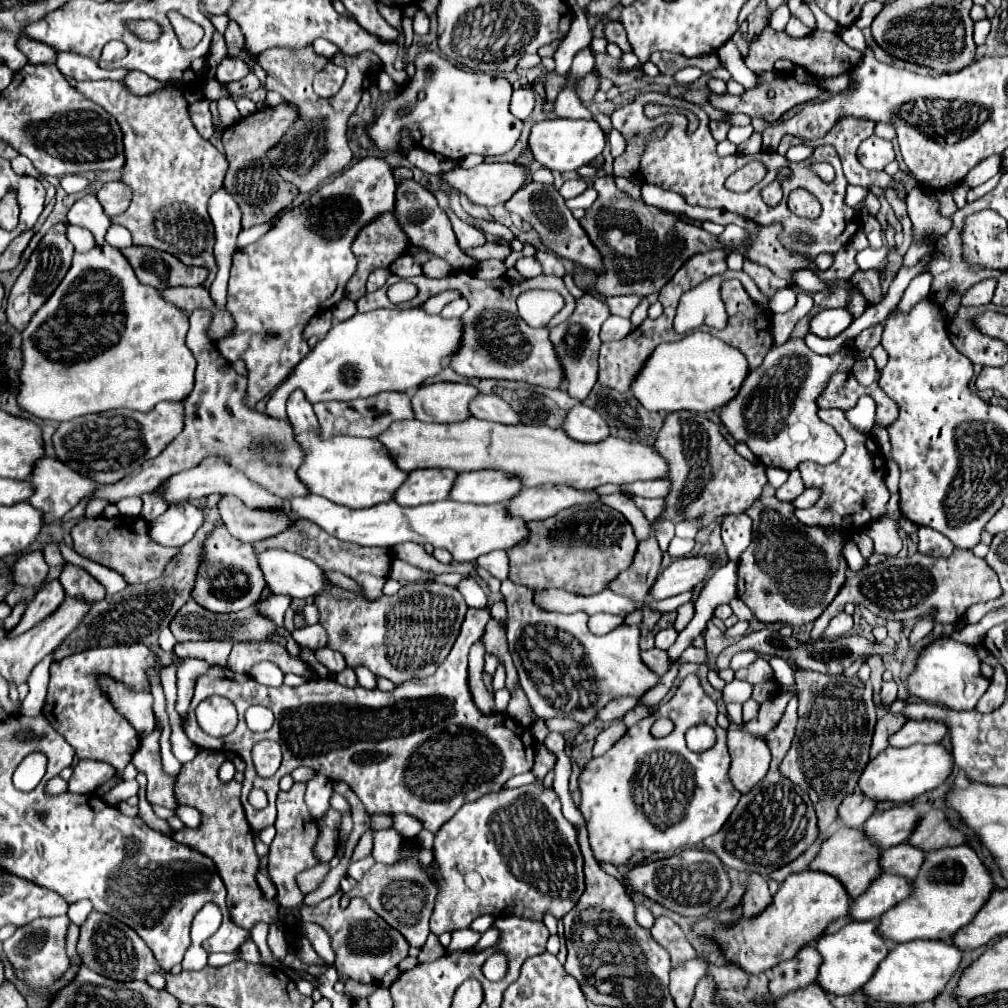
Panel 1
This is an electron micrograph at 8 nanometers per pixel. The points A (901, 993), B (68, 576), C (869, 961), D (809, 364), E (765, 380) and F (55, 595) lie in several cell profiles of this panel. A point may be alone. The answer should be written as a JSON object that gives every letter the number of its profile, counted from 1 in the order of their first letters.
{"A":1,"B":2,"C":3,"D":4,"E":4,"F":5}

